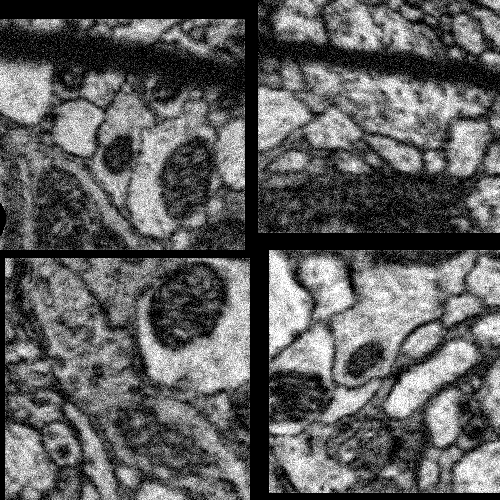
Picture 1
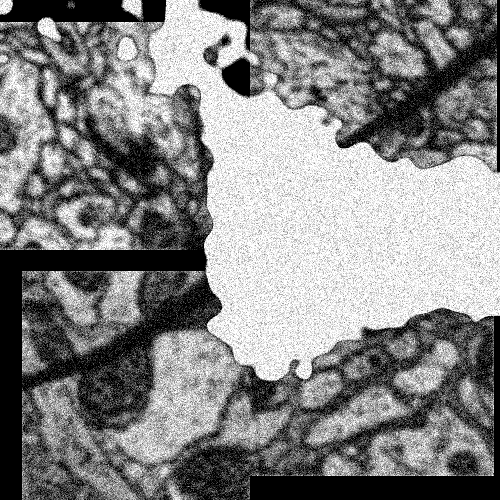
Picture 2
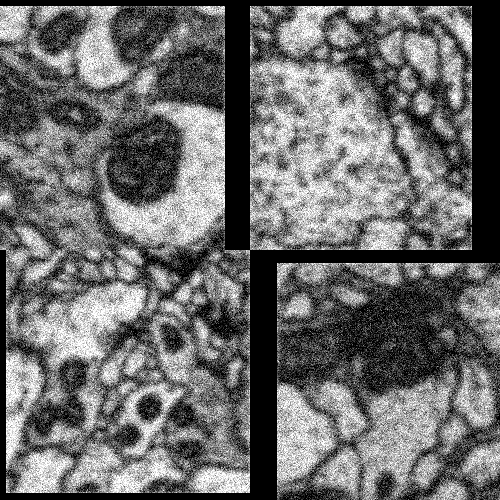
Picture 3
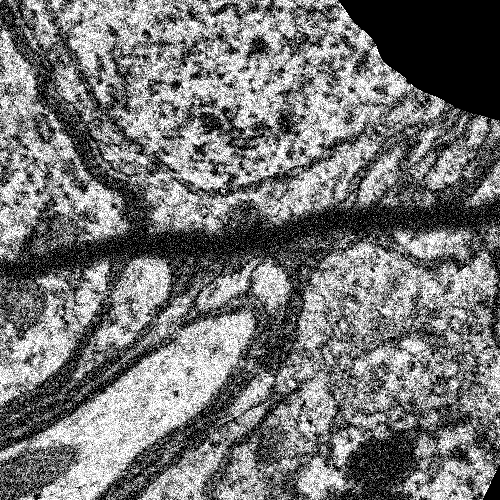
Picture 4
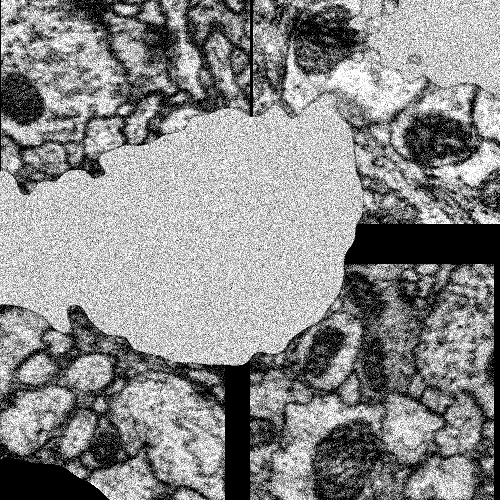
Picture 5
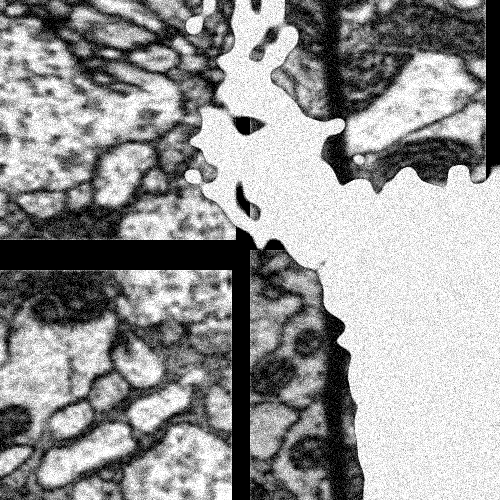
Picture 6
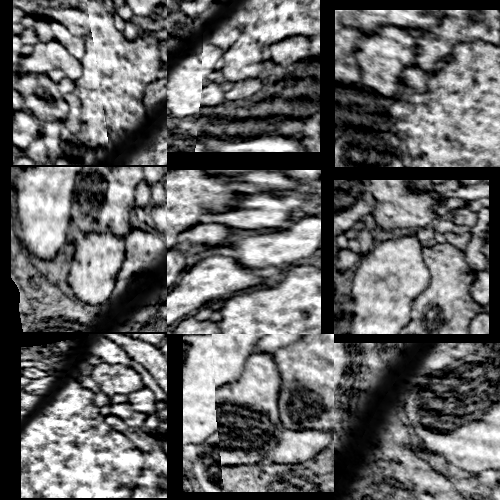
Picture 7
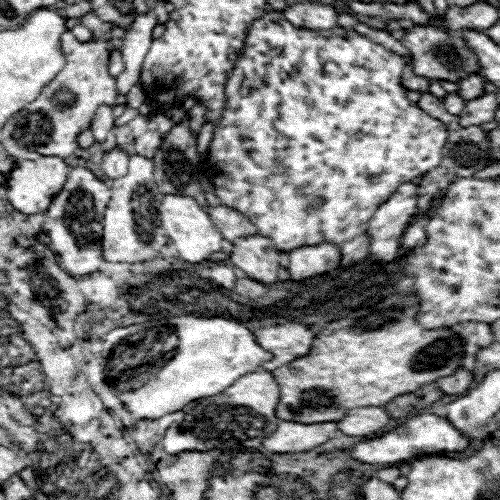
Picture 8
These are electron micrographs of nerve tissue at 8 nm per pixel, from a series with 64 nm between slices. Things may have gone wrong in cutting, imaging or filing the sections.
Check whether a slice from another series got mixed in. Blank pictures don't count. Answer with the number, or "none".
4

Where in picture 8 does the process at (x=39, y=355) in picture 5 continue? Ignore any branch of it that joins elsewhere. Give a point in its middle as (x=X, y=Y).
(x=362, y=421)

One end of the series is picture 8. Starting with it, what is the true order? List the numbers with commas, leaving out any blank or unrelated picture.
8, 2, 7, 6, 1, 3, 5

